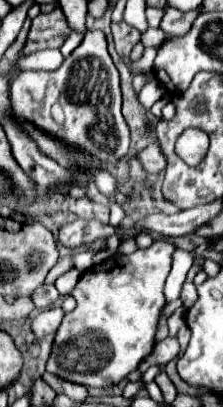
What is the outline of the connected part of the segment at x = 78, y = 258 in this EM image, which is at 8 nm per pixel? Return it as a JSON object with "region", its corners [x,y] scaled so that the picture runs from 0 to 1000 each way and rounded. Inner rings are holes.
{"region":[[[372,614],[372,619],[354,619],[354,624],[336,624],[327,629],[327,654],[345,658],[345,663],[363,663],[363,668],[381,668],[381,663],[399,663],[408,658],[408,634],[417,634],[417,614]]]}

